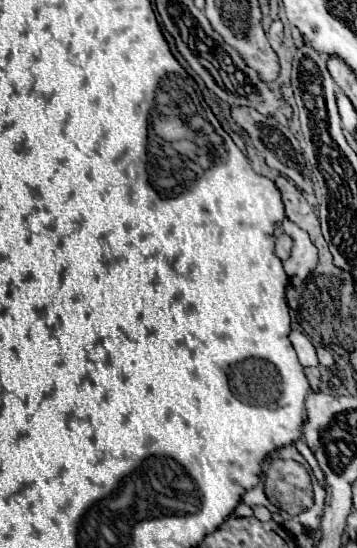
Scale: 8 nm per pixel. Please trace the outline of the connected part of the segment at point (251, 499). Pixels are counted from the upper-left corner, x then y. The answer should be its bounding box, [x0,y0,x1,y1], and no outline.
[242,482,277,513]

